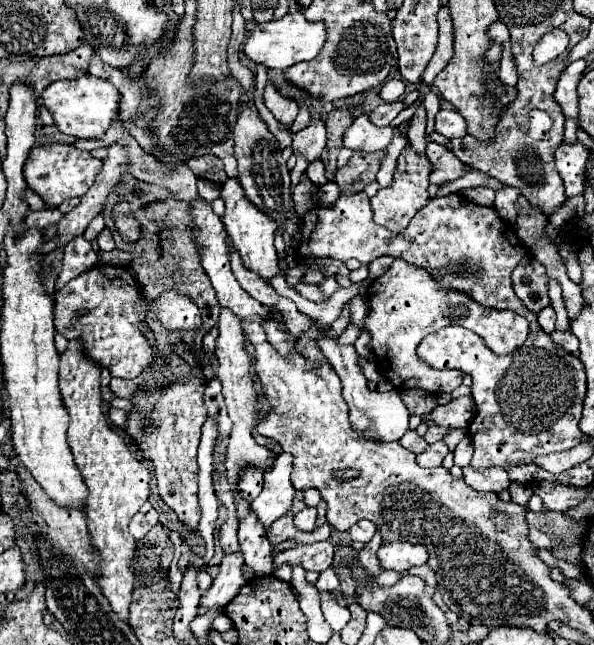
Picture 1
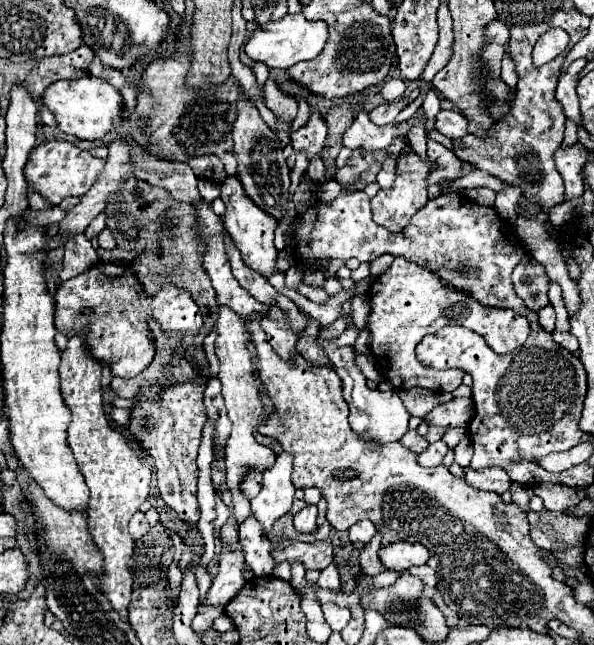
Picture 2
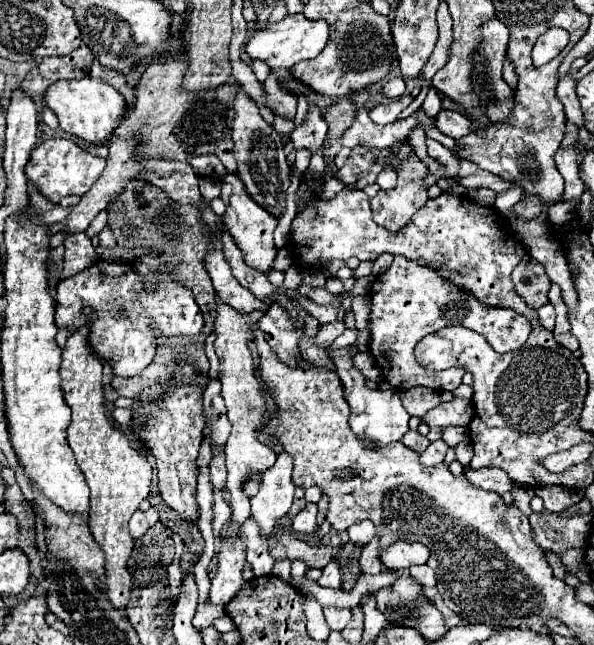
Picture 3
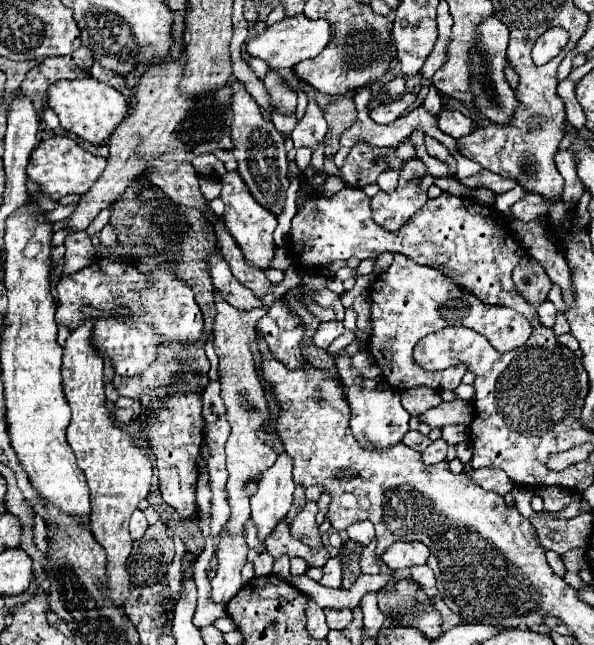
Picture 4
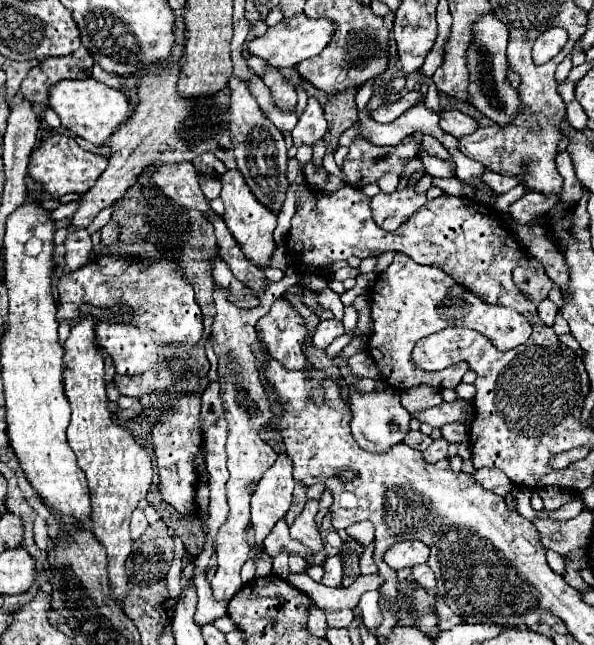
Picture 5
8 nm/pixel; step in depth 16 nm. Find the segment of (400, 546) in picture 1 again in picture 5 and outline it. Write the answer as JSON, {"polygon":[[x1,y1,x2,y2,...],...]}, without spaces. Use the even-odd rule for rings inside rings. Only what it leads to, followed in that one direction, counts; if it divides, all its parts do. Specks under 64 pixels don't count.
{"polygon":[[406,540,400,544,394,544,392,550,386,552,384,560,390,568,412,568,416,564,426,564,430,556,430,548,422,540]]}

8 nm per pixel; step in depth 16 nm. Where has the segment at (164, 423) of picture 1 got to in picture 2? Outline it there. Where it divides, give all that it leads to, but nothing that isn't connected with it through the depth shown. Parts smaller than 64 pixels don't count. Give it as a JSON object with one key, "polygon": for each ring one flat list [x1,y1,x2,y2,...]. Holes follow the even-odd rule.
{"polygon":[[188,382,182,386,174,386,156,398,138,396,134,398,136,406,132,408,130,416,130,432,138,438,138,442,146,450,146,456,154,458,158,490,162,500,172,510,176,510,184,522,192,526,200,518,196,502,196,480,198,480,196,456,202,438,202,426,206,422,202,392,204,388,198,382]]}

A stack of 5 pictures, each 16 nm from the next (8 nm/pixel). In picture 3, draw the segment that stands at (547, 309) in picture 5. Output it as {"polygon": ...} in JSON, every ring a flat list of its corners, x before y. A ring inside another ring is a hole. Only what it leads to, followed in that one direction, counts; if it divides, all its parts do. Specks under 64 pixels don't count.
{"polygon":[[552,302,542,304,542,306,538,308,538,316,540,316,540,324,542,324,544,328,548,328,548,330,554,328,554,318,556,318,556,314,554,314]]}

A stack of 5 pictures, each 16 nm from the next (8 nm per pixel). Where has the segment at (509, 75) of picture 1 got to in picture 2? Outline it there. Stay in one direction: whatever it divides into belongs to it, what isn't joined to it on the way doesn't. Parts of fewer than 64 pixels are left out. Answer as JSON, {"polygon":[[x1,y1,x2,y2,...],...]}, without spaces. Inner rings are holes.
{"polygon":[[506,46,506,54,504,54,504,68,502,68,502,80,504,80,504,82,508,82,508,84,510,84,510,88,514,88,514,86,516,86,516,82,518,82,518,75,516,73,516,70,514,70,512,62,508,60,508,46]]}

